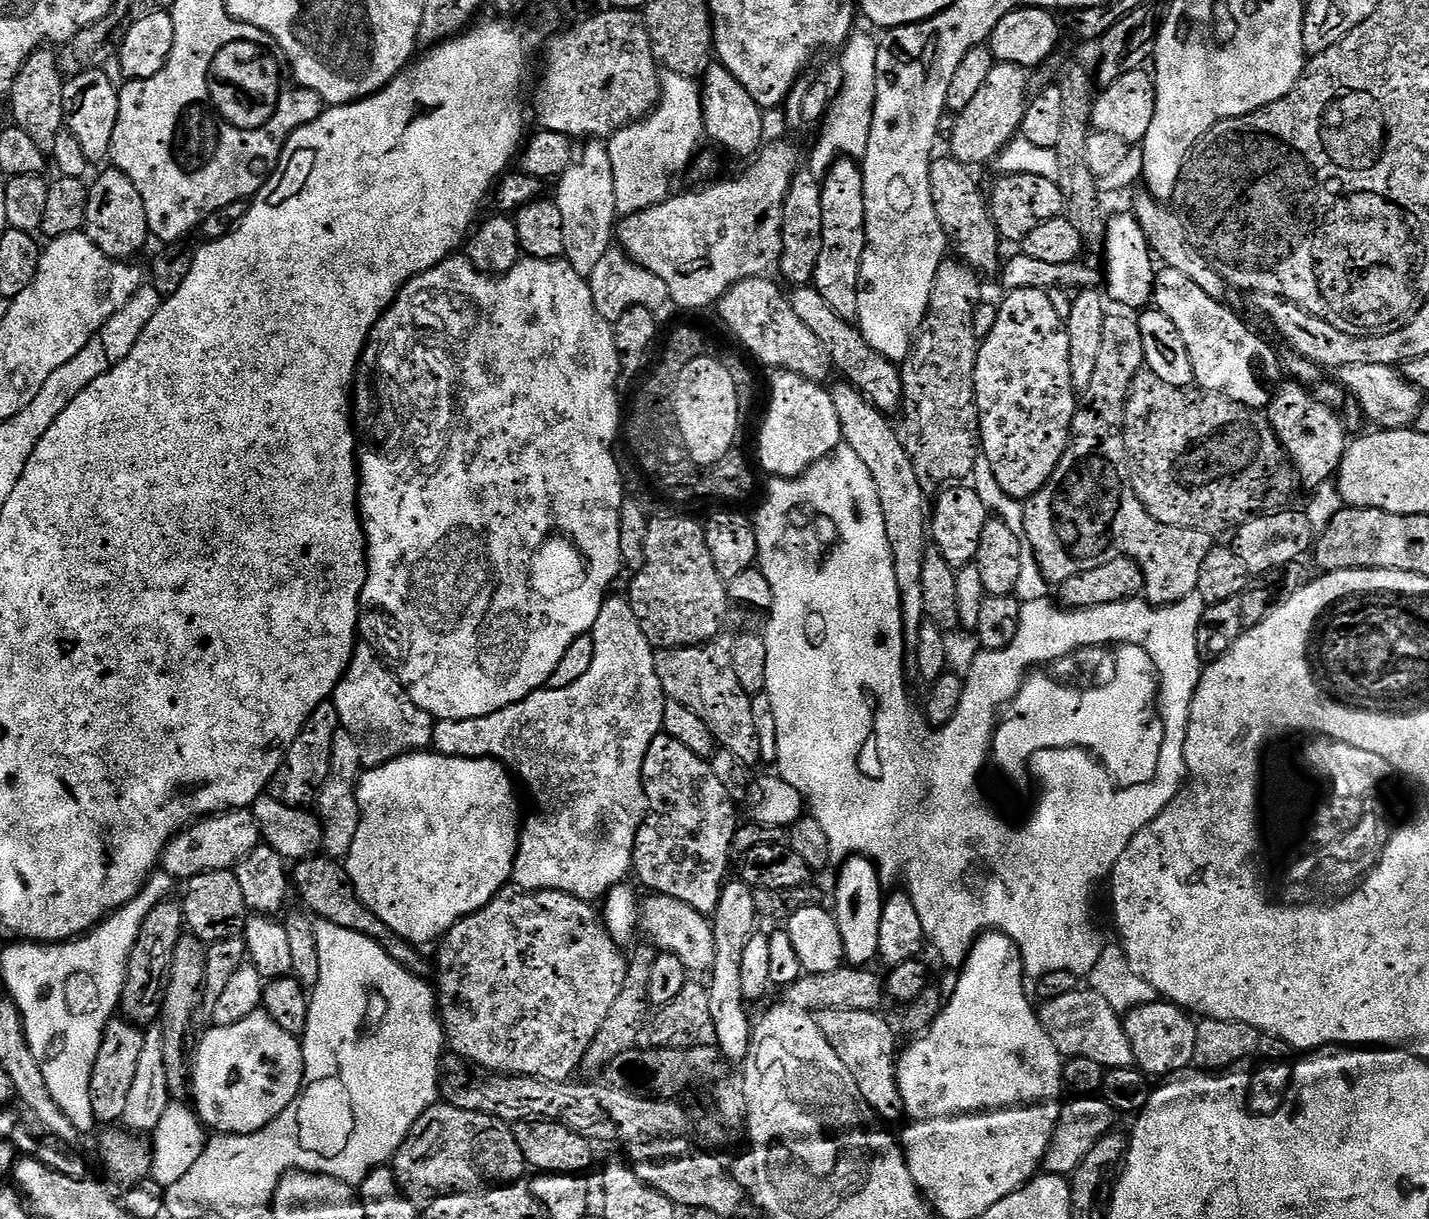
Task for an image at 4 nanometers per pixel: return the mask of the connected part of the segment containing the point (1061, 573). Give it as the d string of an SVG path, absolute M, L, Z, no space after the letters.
M1124 315L1128 316L1104 316L1102 351L1098 354L1094 378L1090 380L1090 386L1083 389L1082 399L1076 409L1072 438L1046 486L1023 501L1022 536L1031 555L1032 552L1036 555L1036 564L1040 567L1041 574L1046 579L1053 580L1053 585L1058 586L1066 579L1074 578L1074 574L1094 570L1094 566L1102 566L1114 558L1129 556L1140 564L1143 571L1143 595L1147 603L1153 606L1177 604L1196 592L1202 562L1206 562L1206 554L1210 554L1214 540L1202 530L1186 530L1185 527L1158 522L1145 510L1132 488L1128 451L1124 448L1124 407L1134 378L1145 367L1145 362L1140 321L1135 315Z

